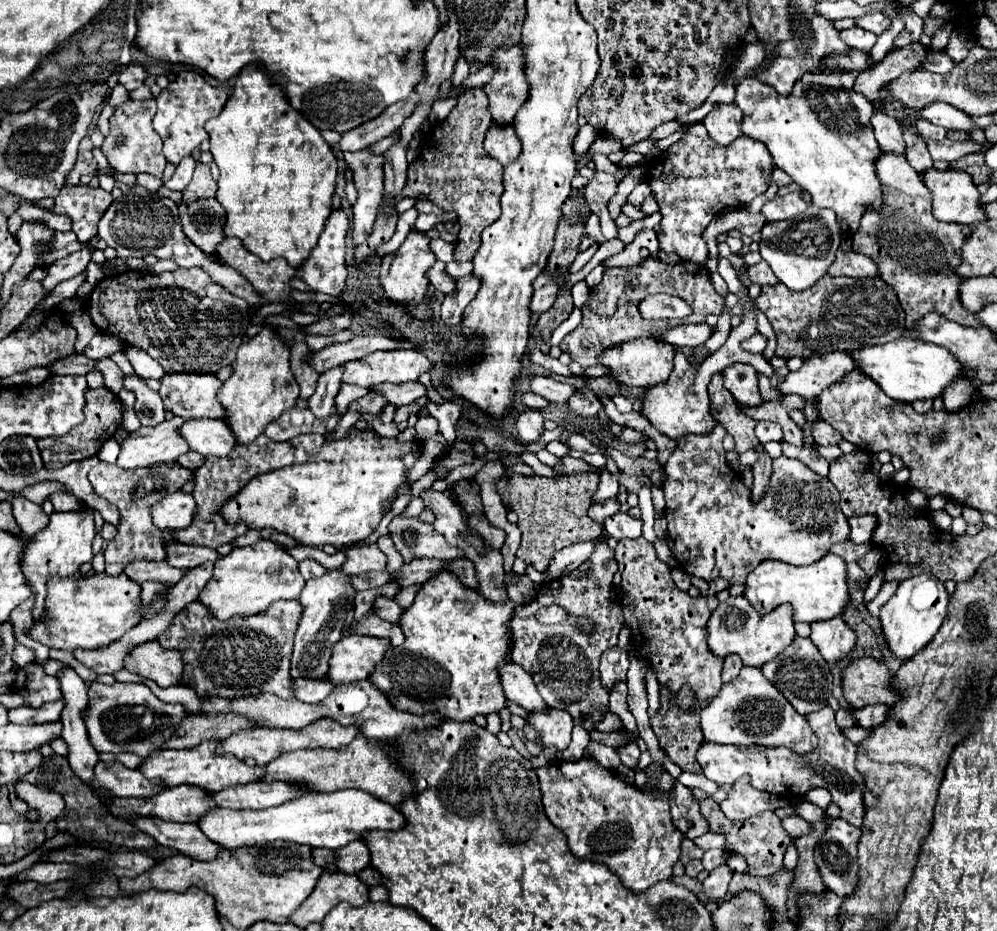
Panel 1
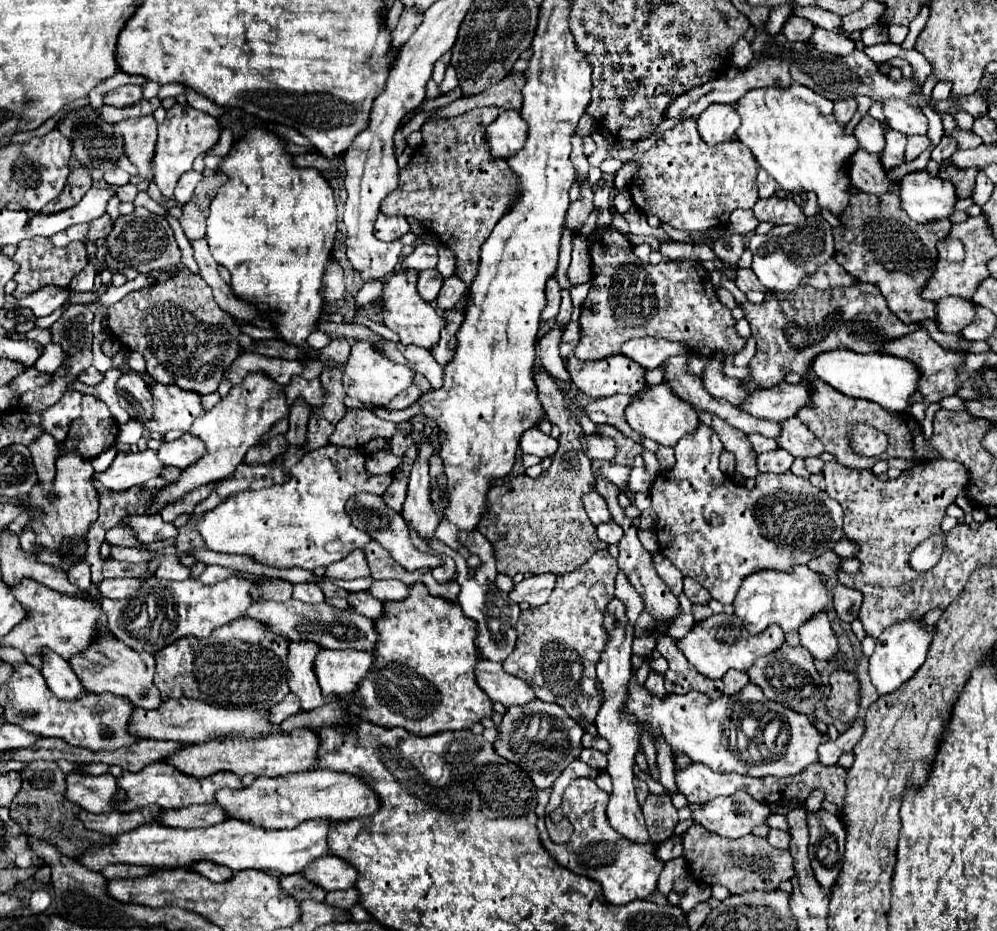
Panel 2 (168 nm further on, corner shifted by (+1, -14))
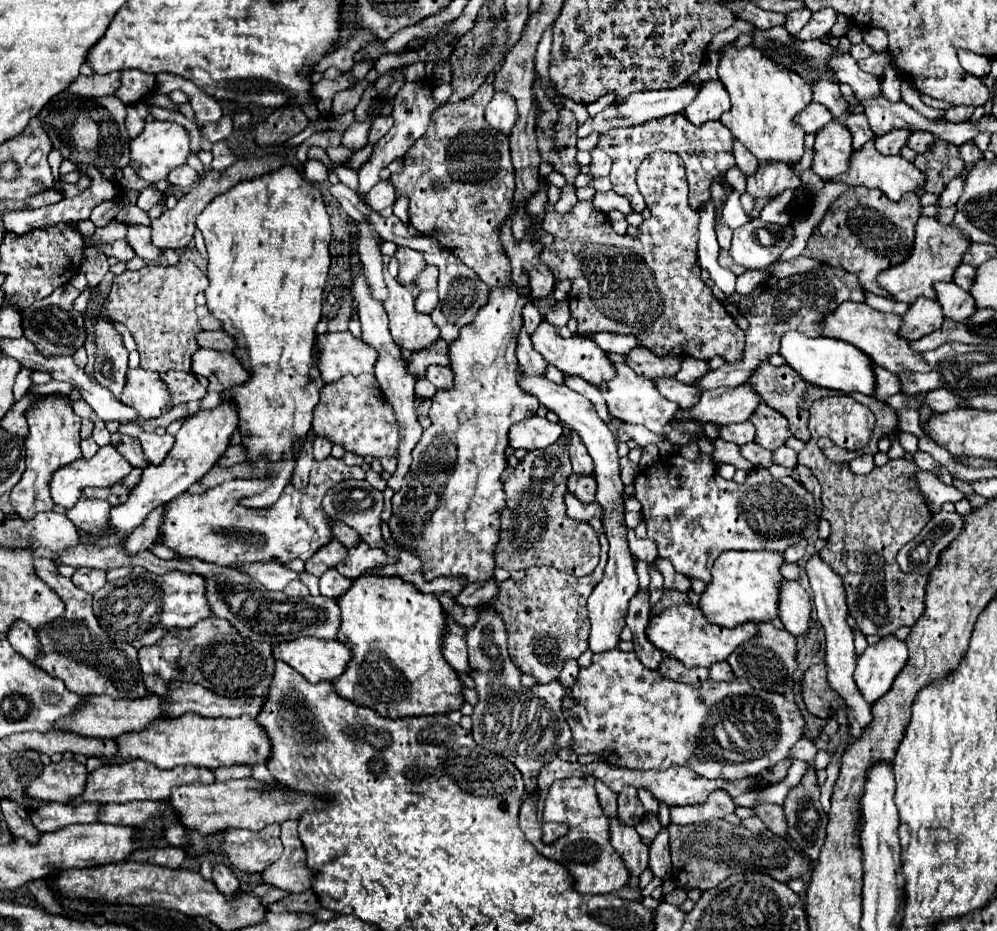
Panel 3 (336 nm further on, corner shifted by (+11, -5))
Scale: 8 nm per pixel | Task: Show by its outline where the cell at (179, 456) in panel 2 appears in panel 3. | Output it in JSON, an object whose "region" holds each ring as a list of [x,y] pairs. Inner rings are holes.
{"region":[[[136,433],[136,437],[142,443],[142,451],[146,455],[146,463],[148,465],[158,465],[164,461],[164,457],[168,455],[168,451],[174,445],[174,437],[172,435],[156,435],[156,433]]]}

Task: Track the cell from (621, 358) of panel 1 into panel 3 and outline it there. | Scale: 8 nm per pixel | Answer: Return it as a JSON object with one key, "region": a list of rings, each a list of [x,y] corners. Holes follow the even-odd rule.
{"region":[[[546,319],[540,321],[540,325],[536,327],[536,331],[534,331],[530,337],[532,337],[534,349],[546,359],[546,363],[556,365],[556,367],[558,367],[562,373],[566,373],[566,375],[582,377],[582,379],[586,379],[588,383],[592,383],[592,385],[598,387],[602,381],[612,379],[614,373],[616,373],[614,367],[612,367],[612,363],[610,363],[610,359],[608,359],[608,355],[606,355],[594,341],[590,341],[590,339],[586,339],[586,337],[578,337],[578,335],[574,335],[574,337],[570,337],[570,339],[564,339],[564,337],[558,335],[556,327],[550,325]]]}

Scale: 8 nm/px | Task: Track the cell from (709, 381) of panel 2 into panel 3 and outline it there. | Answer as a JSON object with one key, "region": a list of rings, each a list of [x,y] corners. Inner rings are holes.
{"region":[[[682,357],[682,365],[676,373],[676,379],[686,385],[694,385],[698,377],[708,373],[708,361],[698,361],[694,357]]]}

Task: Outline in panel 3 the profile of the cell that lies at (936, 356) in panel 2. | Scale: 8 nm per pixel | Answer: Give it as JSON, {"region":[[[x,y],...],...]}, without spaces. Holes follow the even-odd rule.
{"region":[[[844,301],[834,313],[830,313],[830,317],[826,317],[826,321],[822,321],[822,335],[824,337],[834,337],[846,343],[852,343],[854,347],[858,347],[860,351],[864,351],[866,355],[870,355],[872,363],[892,371],[892,373],[906,373],[906,371],[928,371],[928,365],[922,357],[922,353],[916,353],[908,347],[908,341],[898,337],[898,329],[900,329],[900,317],[892,315],[892,313],[880,313],[872,307],[868,307],[866,303],[852,303],[852,301]]]}

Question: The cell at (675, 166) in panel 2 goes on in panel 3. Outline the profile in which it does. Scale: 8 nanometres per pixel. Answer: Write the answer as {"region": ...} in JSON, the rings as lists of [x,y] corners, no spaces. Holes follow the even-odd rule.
{"region":[[[674,113],[670,117],[660,117],[642,125],[626,127],[626,129],[614,129],[606,131],[598,137],[596,147],[606,151],[606,155],[612,159],[612,171],[610,171],[610,181],[612,189],[626,197],[636,213],[644,211],[644,199],[636,191],[636,169],[644,161],[644,157],[656,149],[662,151],[672,151],[678,153],[684,159],[686,165],[686,175],[690,183],[690,207],[700,209],[708,197],[710,197],[710,183],[714,177],[724,175],[732,165],[734,165],[734,153],[732,153],[732,133],[728,127],[724,127],[720,121],[708,121],[706,125],[690,125],[686,121],[684,113]]]}

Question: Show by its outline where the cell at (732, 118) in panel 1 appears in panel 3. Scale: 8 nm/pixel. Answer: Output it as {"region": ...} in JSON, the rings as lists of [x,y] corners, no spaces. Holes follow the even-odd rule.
{"region":[[[704,81],[698,97],[684,109],[690,123],[702,125],[706,121],[720,119],[720,115],[730,109],[730,97],[720,81]]]}

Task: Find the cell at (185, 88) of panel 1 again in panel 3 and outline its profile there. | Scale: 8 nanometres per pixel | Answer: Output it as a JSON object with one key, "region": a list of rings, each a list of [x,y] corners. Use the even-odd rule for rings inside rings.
{"region":[[[152,121],[146,123],[144,131],[130,141],[130,165],[132,169],[146,181],[158,183],[168,177],[168,173],[180,165],[186,163],[186,157],[190,153],[190,135],[188,131],[170,121]]]}

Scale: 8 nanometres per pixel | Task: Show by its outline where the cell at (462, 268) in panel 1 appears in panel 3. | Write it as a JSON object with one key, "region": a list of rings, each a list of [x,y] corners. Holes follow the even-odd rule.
{"region":[[[424,291],[416,297],[416,309],[420,313],[432,313],[438,305],[438,293],[436,291]]]}

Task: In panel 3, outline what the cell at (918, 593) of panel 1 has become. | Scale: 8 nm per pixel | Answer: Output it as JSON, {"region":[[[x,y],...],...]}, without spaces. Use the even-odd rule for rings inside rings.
{"region":[[[894,635],[882,637],[876,645],[870,645],[864,655],[858,657],[854,681],[866,703],[872,705],[888,693],[892,681],[906,665],[906,659],[908,649]]]}

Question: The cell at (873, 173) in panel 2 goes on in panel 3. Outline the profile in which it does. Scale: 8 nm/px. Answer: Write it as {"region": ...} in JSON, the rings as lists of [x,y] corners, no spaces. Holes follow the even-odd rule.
{"region":[[[832,119],[822,129],[816,131],[812,171],[820,175],[824,181],[832,179],[848,169],[850,153],[852,153],[852,137],[848,129]]]}

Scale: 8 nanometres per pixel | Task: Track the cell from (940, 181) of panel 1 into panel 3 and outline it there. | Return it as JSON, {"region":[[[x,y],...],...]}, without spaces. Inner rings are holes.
{"region":[[[868,141],[862,149],[854,149],[852,157],[850,157],[850,169],[846,173],[842,173],[842,177],[834,177],[830,181],[838,181],[838,183],[846,183],[848,187],[868,187],[868,189],[880,189],[890,201],[898,201],[904,193],[914,191],[914,193],[922,193],[918,187],[924,183],[924,175],[906,159],[902,159],[900,155],[880,155],[874,149],[874,143]]]}

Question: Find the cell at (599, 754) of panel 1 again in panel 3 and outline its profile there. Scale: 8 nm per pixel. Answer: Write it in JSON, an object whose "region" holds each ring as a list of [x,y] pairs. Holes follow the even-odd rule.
{"region":[[[596,781],[596,793],[598,793],[598,801],[602,805],[602,811],[604,815],[610,819],[616,815],[616,793],[610,791],[602,781]]]}

